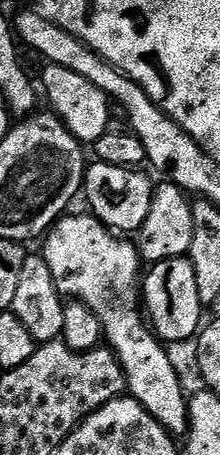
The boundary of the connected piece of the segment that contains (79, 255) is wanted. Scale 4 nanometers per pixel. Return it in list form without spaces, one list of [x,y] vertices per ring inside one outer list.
[[[93,214],[85,215],[63,216],[44,237],[46,245],[40,248],[40,254],[48,262],[48,270],[52,270],[52,282],[63,297],[81,301],[92,308],[100,318],[105,343],[113,348],[119,362],[122,363],[129,395],[133,396],[136,402],[140,402],[140,406],[144,406],[144,410],[148,410],[148,414],[152,414],[152,418],[156,418],[156,422],[160,422],[160,426],[164,426],[171,436],[185,437],[190,426],[187,416],[188,393],[182,389],[177,366],[170,361],[170,356],[166,353],[167,345],[154,335],[140,311],[140,277],[144,272],[144,261],[137,243],[130,241],[129,244],[126,241],[129,239],[115,234]]]

